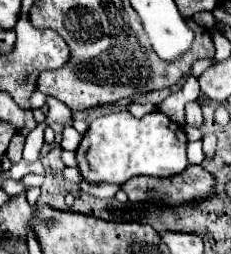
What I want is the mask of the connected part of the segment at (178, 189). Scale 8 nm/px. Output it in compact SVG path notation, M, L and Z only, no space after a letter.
M189 165L183 173L167 179L147 177L147 175L132 177L121 185L121 189L127 193L131 201L161 199L161 205L175 207L207 199L215 189L215 177L205 169L201 169L199 165Z

